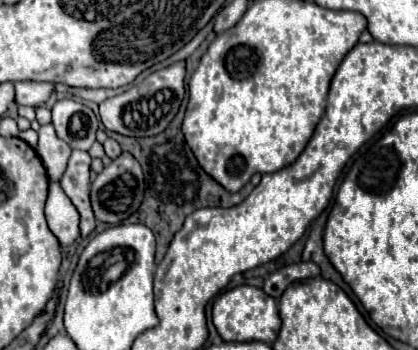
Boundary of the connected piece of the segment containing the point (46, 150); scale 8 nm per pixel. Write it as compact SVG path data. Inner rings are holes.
M45 124L39 128L39 158L43 160L43 166L47 168L47 174L51 180L59 180L63 174L63 168L67 168L67 160L71 154L71 148L67 142L63 142L53 124Z

